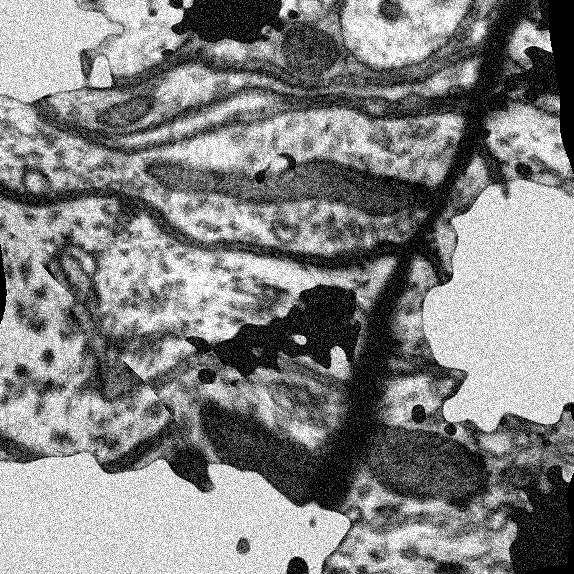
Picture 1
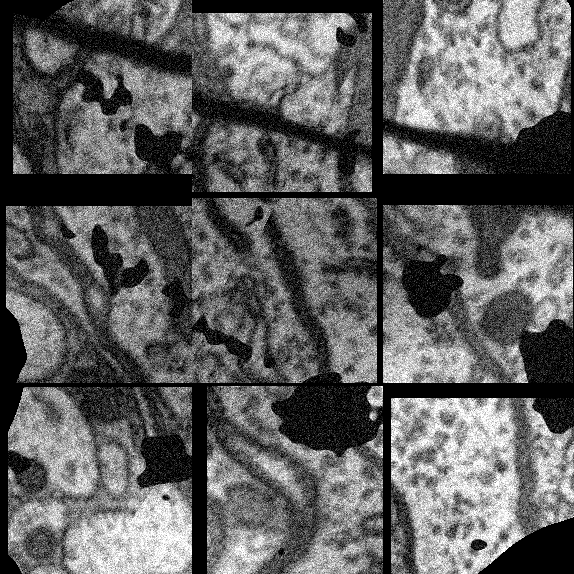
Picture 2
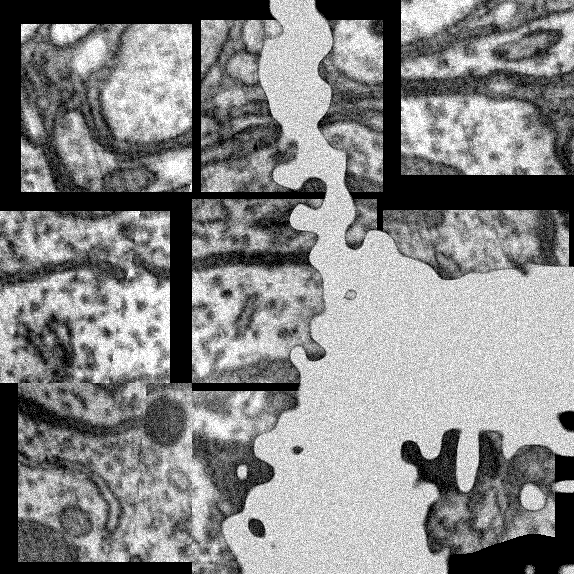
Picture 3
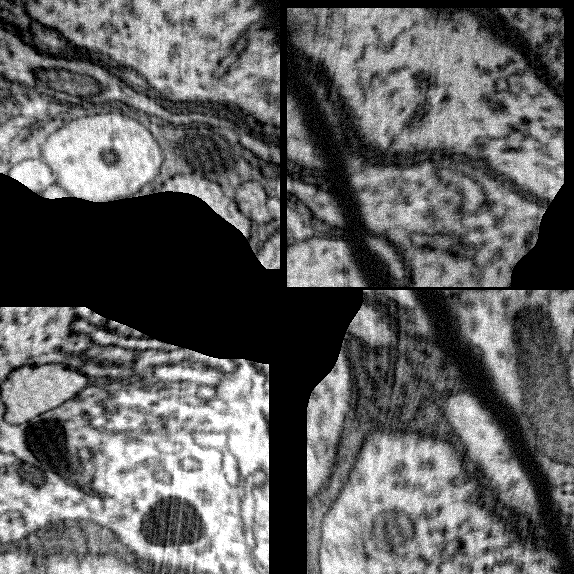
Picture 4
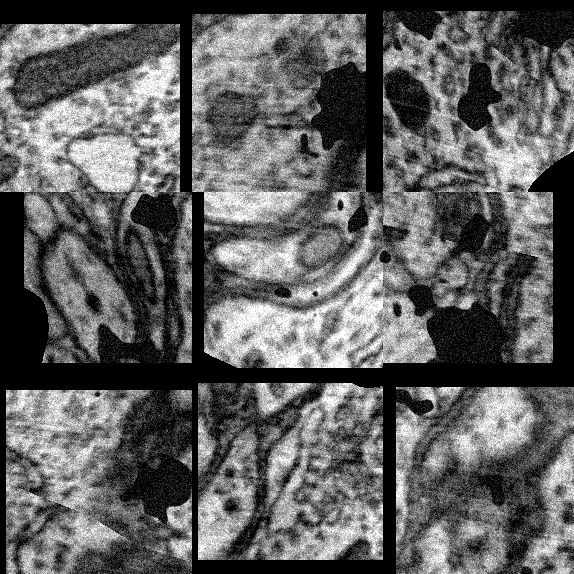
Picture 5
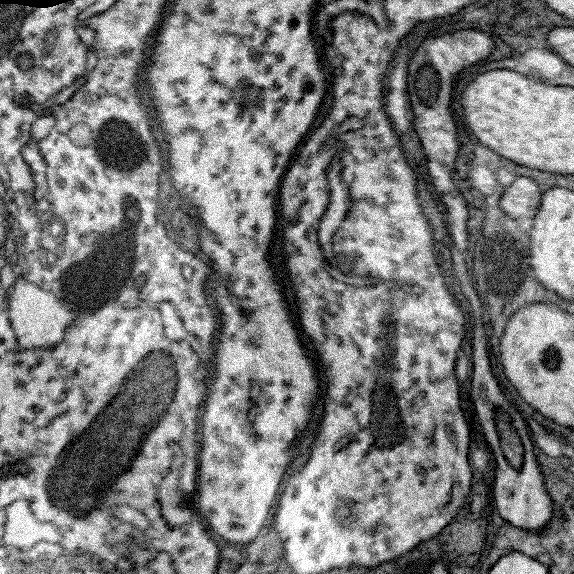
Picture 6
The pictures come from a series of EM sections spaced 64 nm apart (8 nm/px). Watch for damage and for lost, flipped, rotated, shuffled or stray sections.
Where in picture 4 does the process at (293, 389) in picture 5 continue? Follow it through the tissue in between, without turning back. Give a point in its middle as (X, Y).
(360, 319)

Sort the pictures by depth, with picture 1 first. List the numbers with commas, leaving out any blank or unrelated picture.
1, 3, 2, 6, 4, 5

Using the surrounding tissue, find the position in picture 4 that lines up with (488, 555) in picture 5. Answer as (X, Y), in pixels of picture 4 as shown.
(493, 74)

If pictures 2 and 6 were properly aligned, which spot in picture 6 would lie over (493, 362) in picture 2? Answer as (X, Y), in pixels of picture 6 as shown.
(136, 110)

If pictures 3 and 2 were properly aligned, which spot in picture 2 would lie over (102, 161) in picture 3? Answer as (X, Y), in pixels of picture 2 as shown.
(236, 534)

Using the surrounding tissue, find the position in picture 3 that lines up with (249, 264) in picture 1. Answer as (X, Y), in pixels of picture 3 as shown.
(238, 272)

